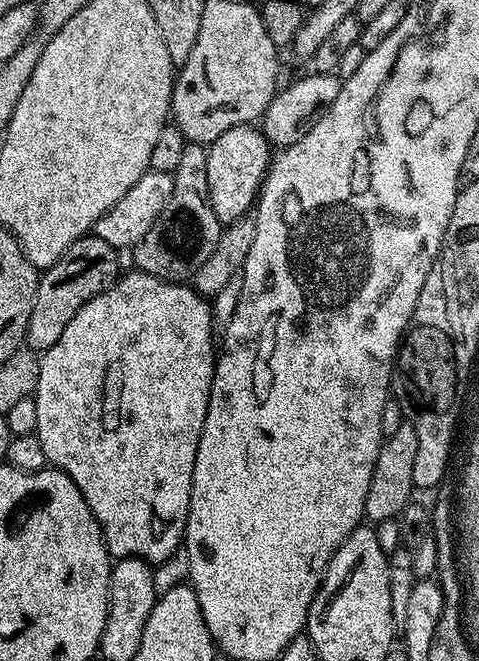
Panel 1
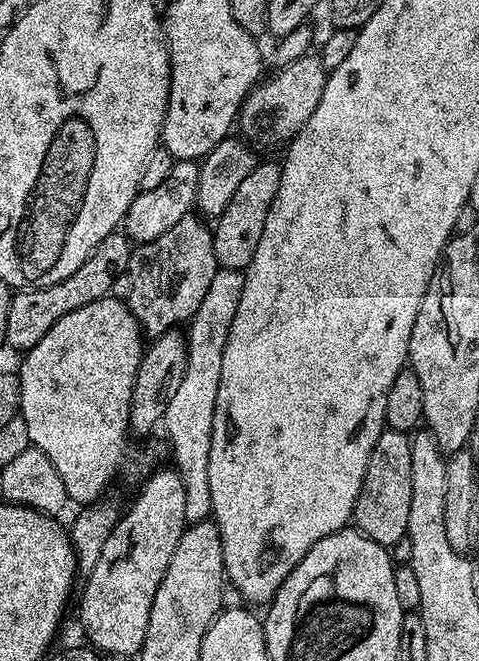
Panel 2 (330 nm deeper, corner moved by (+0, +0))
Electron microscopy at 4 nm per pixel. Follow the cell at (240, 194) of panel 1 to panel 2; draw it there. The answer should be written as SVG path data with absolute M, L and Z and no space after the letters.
M258 162L242 182L238 182L238 190L234 190L234 198L222 210L222 214L215 217L212 228L212 245L214 246L214 258L220 268L247 269L249 262L254 258L254 250L258 250L258 238L262 238L262 226L266 226L266 214L270 214L270 206L274 202L274 194L278 194L278 182L280 181L280 164L264 164Z

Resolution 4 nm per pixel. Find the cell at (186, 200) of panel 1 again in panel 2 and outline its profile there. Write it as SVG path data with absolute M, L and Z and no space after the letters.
M189 214L174 222L166 234L133 247L126 273L126 303L141 329L147 335L149 332L149 337L155 338L171 328L187 325L198 306L202 306L210 282L214 282L218 265L214 258L212 228L203 223L207 224L199 215Z

